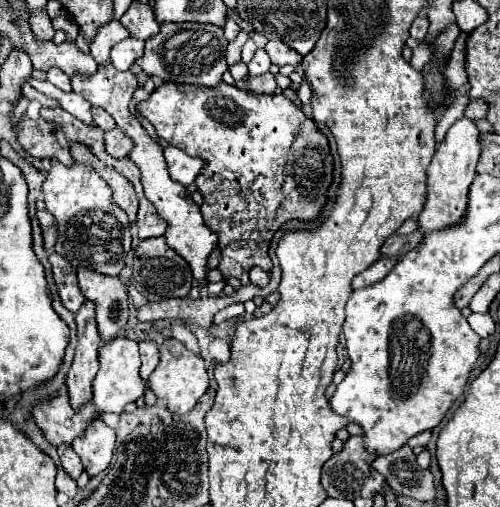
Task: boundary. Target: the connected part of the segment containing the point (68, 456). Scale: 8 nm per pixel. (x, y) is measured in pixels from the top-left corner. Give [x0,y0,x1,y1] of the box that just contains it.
[57,447,83,479]

